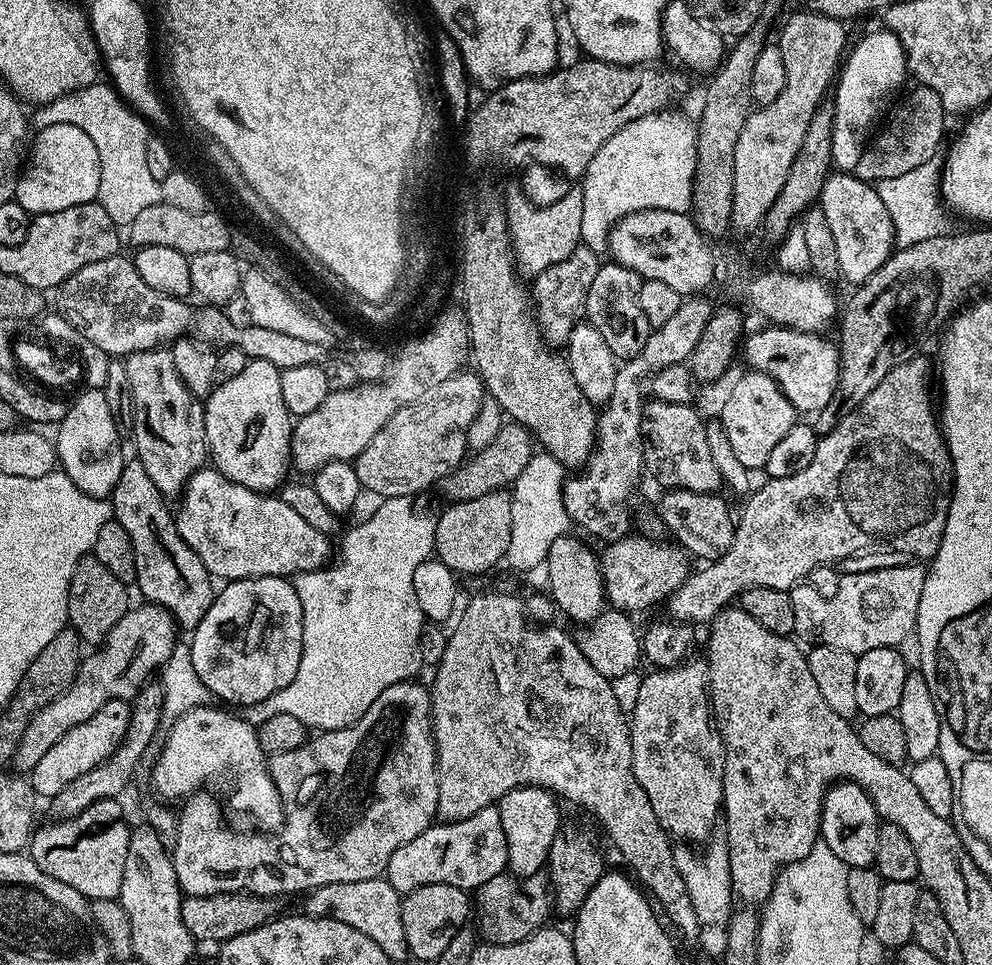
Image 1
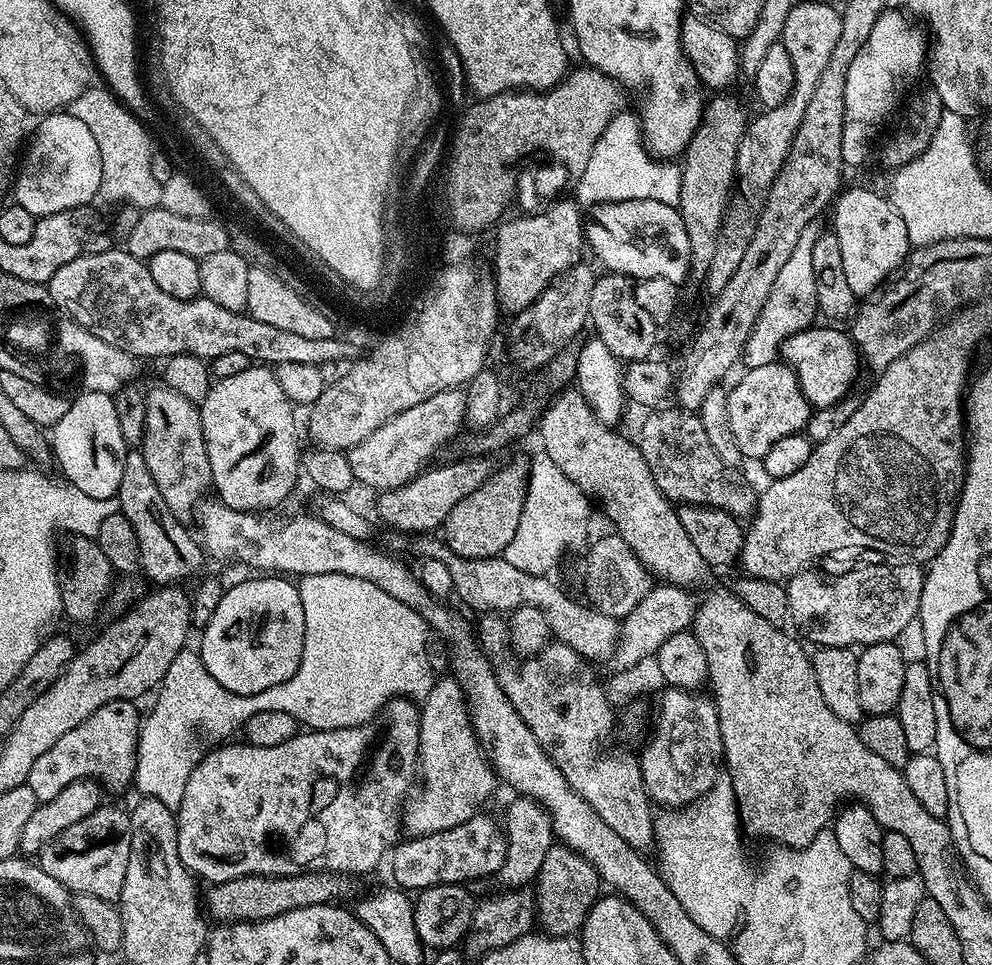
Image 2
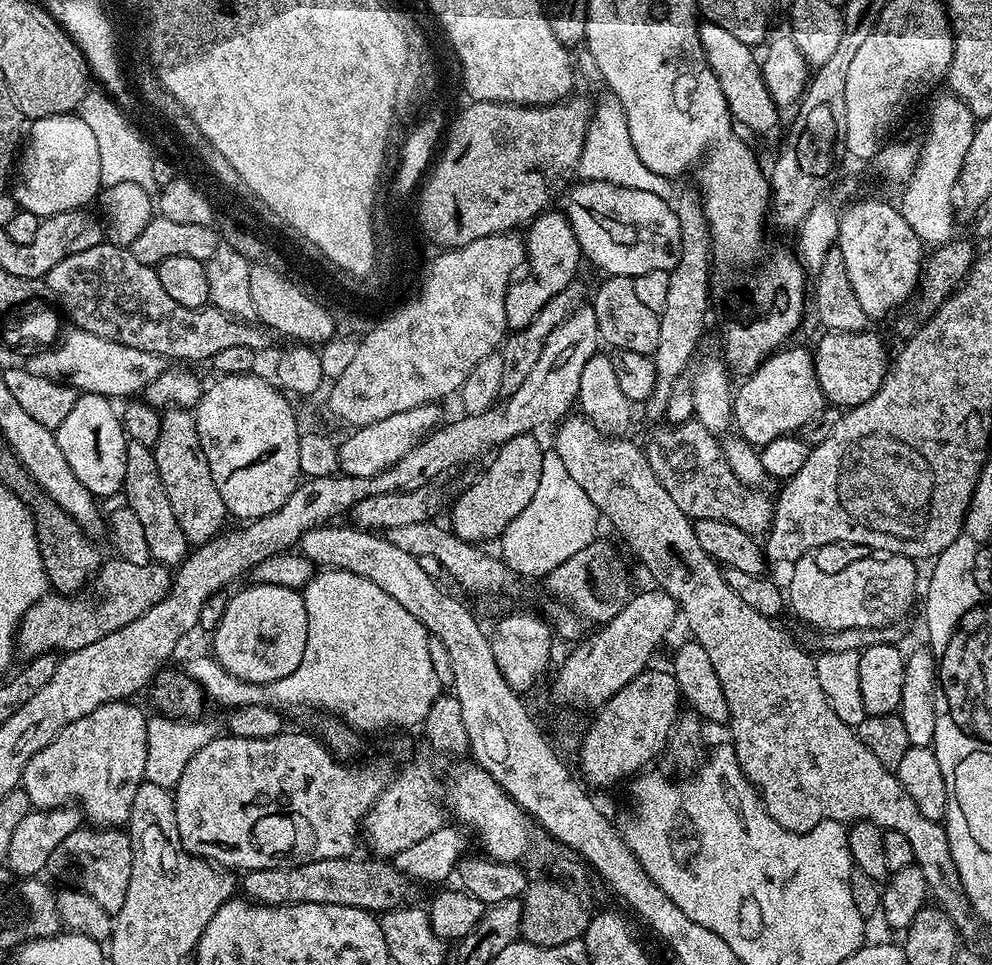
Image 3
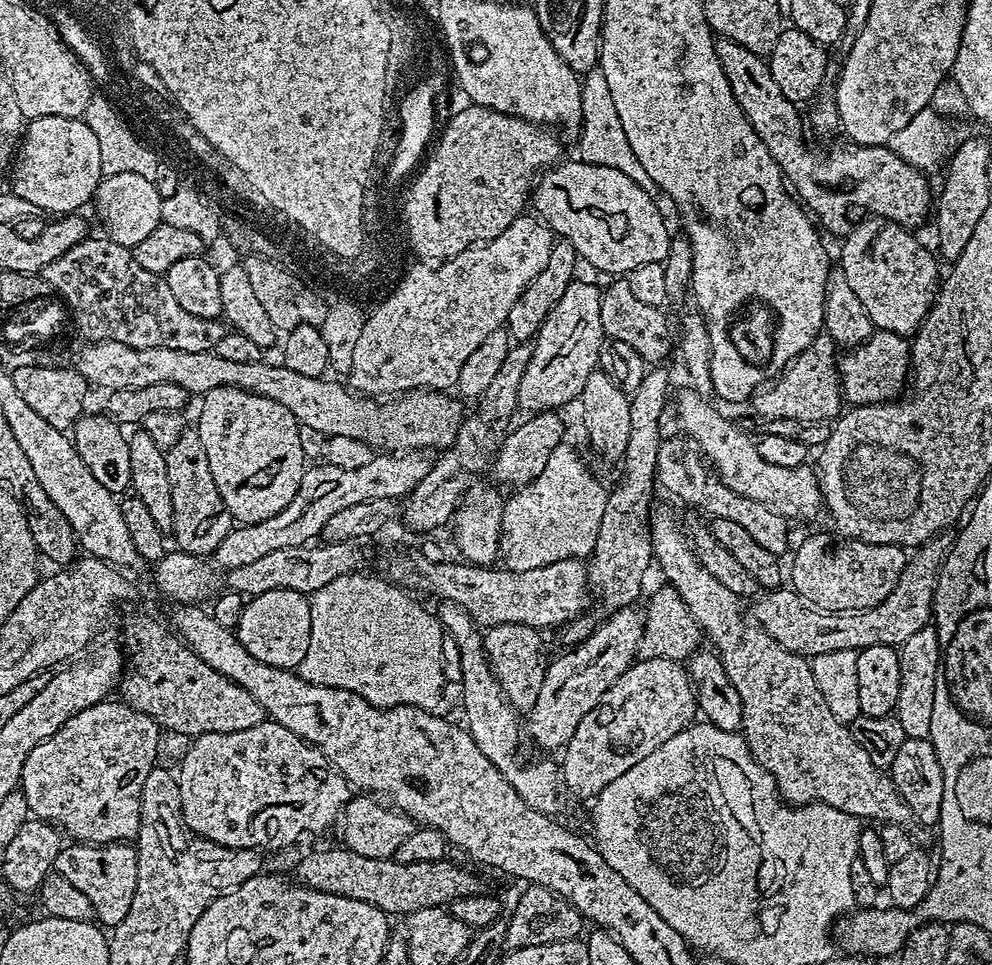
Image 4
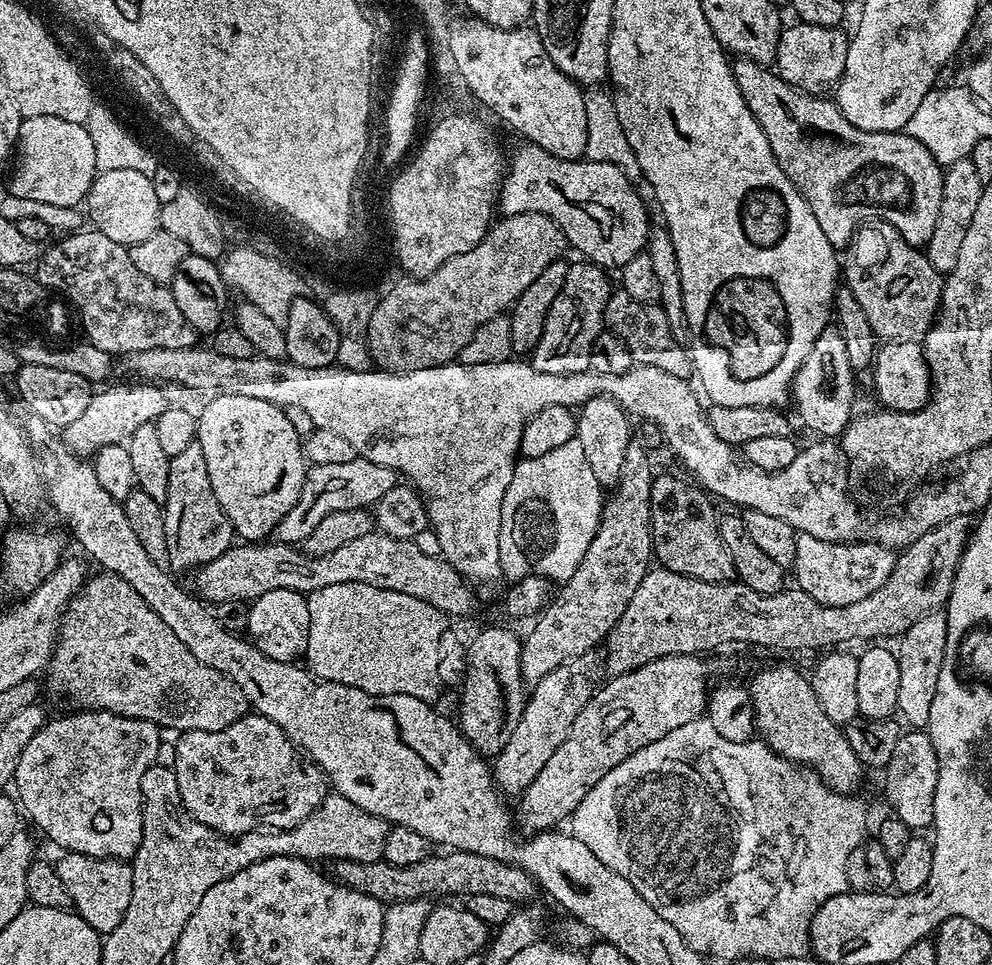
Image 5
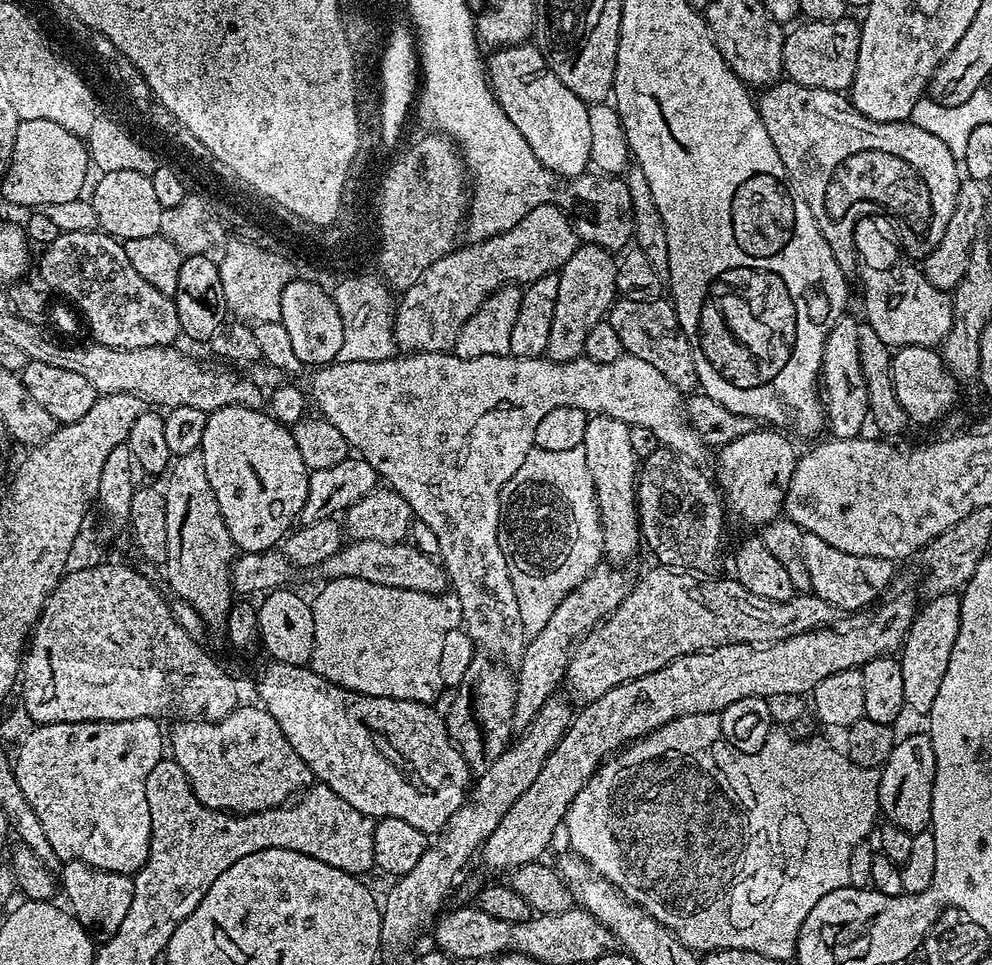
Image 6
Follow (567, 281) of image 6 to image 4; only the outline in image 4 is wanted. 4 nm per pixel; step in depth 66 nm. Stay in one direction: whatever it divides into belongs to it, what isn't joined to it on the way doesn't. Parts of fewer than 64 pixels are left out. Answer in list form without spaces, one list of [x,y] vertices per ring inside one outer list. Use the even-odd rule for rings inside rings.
[[[574,278],[570,286],[566,286],[566,291],[558,302],[554,302],[554,310],[546,314],[546,322],[542,322],[540,333],[535,338],[532,346],[532,357],[529,366],[525,370],[522,378],[519,407],[529,408],[527,411],[532,414],[546,412],[549,410],[563,409],[563,404],[568,404],[577,399],[586,386],[586,378],[590,378],[592,372],[597,371],[600,362],[600,351],[606,339],[602,330],[602,310],[600,309],[601,289],[595,288],[588,280]]]

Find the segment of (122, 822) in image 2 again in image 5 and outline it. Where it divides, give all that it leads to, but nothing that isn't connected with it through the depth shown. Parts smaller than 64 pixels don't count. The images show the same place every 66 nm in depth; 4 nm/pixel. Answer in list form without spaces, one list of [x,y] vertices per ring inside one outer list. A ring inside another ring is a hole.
[[[64,852],[54,867],[62,886],[66,886],[71,907],[76,915],[82,917],[94,931],[107,934],[113,932],[126,918],[126,909],[130,907],[130,894],[134,894],[134,874],[128,860],[111,860],[87,856],[77,852]]]

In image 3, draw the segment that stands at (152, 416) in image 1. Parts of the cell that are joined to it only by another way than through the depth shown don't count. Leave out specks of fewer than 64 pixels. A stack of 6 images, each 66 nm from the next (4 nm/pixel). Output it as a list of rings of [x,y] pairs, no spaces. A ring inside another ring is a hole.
[[[169,408],[161,415],[160,437],[154,451],[158,472],[162,474],[162,486],[166,486],[166,498],[170,498],[174,518],[178,518],[178,526],[182,526],[182,534],[186,534],[189,545],[199,546],[215,540],[225,527],[226,509],[218,486],[214,486],[214,474],[210,474],[210,462],[206,462],[198,438],[196,417],[189,409]]]

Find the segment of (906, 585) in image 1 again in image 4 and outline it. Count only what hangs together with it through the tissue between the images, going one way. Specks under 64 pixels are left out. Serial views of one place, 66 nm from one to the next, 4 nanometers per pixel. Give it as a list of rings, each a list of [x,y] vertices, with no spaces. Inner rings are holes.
[[[808,536],[791,553],[792,572],[790,568],[791,587],[797,596],[801,596],[813,608],[822,612],[862,612],[881,604],[894,590],[900,581],[904,567],[908,565],[909,553],[896,544],[861,544],[859,542],[845,543],[845,548],[836,548],[831,552],[828,544],[820,536]]]

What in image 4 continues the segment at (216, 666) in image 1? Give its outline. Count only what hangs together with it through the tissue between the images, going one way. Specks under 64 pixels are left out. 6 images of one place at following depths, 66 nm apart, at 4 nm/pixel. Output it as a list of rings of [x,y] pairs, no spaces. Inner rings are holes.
[[[270,590],[266,594],[258,594],[251,597],[245,603],[240,621],[235,626],[237,639],[242,642],[242,646],[258,662],[264,662],[266,666],[282,668],[285,670],[299,669],[301,662],[306,658],[306,650],[310,650],[310,606],[309,597],[303,592],[294,590]]]

